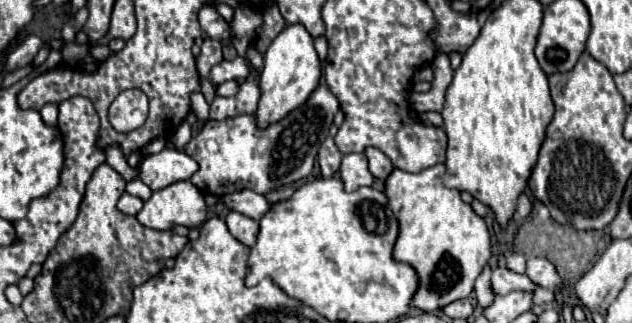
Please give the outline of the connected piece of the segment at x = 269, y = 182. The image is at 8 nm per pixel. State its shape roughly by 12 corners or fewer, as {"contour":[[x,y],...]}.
{"contour":[[339,100],[285,120],[207,120],[183,148],[203,194],[267,194],[311,174]]}

